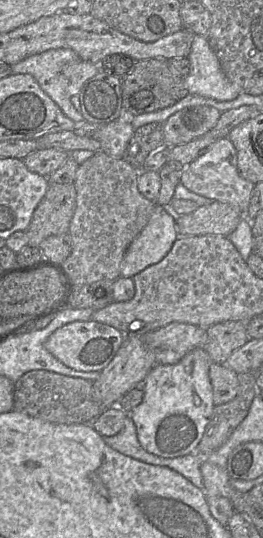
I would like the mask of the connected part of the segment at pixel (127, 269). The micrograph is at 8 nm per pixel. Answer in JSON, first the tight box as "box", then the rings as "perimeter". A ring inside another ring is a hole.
{"box":[120,205,179,278],"perimeter":[[[155,205],[149,222],[126,250],[120,268],[123,277],[133,278],[148,266],[160,262],[179,237],[176,220],[164,206]]]}

